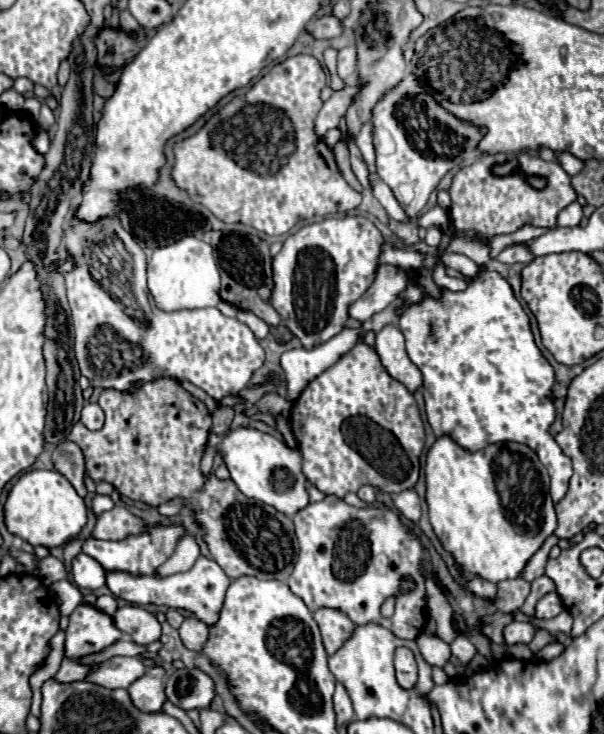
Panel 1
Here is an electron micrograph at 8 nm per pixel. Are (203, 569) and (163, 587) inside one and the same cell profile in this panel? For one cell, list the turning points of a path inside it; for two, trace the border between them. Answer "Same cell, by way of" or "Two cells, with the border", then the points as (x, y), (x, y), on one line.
Same cell, by way of (184, 582)

